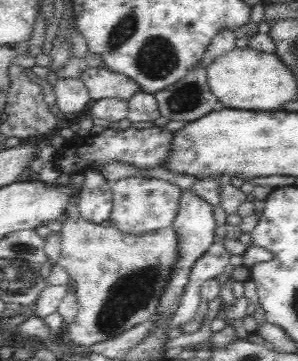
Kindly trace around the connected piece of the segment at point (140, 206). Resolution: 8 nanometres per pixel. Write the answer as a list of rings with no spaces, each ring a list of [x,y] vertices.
[[[131,177],[118,180],[112,186],[114,210],[108,222],[122,232],[138,236],[170,227],[177,214],[181,190],[178,185],[163,179]]]

